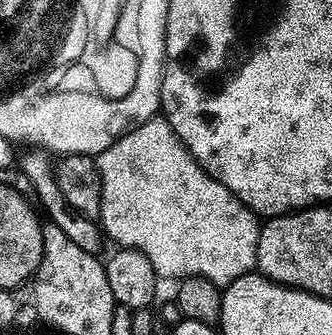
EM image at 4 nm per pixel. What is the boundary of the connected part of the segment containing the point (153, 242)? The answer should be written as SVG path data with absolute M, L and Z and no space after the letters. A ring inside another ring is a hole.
M155 117L144 121L139 127L134 127L127 135L122 135L108 149L104 149L101 155L97 156L98 172L102 178L102 210L100 212L100 226L107 240L115 239L119 248L131 247L134 251L144 253L148 261L152 261L152 269L163 280L174 279L181 281L190 275L199 275L205 279L210 279L216 286L226 288L234 279L239 279L251 274L258 266L258 232L260 230L259 216L255 215L250 208L245 207L242 202L220 181L216 181L197 161L192 157L192 153L180 141L180 137L172 129L170 122L165 117Z

